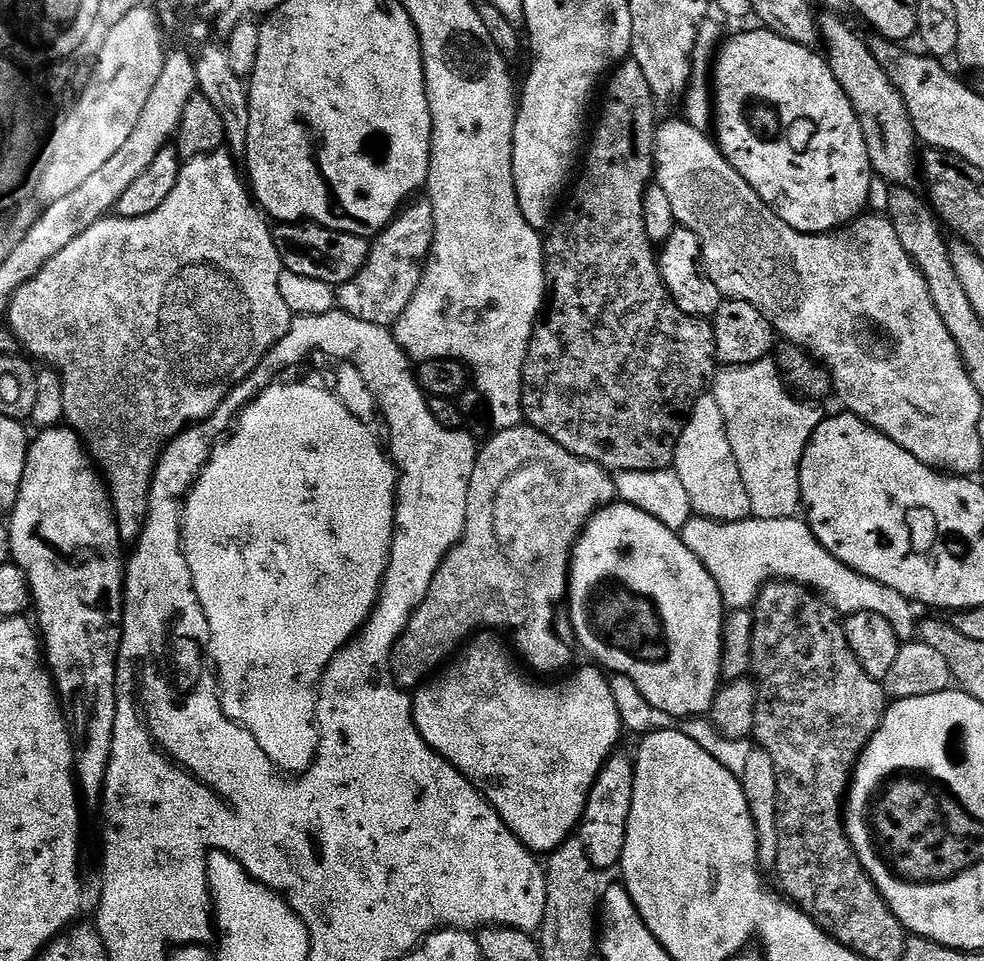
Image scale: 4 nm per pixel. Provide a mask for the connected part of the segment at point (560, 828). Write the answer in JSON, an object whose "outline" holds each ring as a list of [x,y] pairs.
{"outline":[[[477,639],[475,642],[469,643],[467,647],[439,673],[439,676],[441,675],[440,680],[433,679],[431,682],[425,683],[423,687],[415,693],[414,711],[416,714],[416,725],[424,741],[427,742],[437,754],[449,760],[467,780],[471,780],[472,783],[479,788],[480,793],[492,803],[492,807],[495,808],[498,815],[503,818],[512,833],[528,847],[529,852],[551,854],[555,852],[556,849],[562,847],[573,833],[579,829],[584,819],[584,807],[588,804],[590,790],[594,786],[598,774],[604,768],[604,763],[606,763],[609,756],[617,751],[616,743],[620,740],[620,732],[622,733],[618,702],[615,701],[615,695],[609,684],[609,677],[605,675],[599,667],[591,666],[592,668],[584,668],[581,672],[574,673],[569,680],[562,681],[560,685],[535,684],[535,682],[531,680],[533,677],[529,675],[527,671],[524,671],[525,673],[520,672],[521,665],[518,663],[517,657],[513,655],[510,648],[510,653],[508,653],[508,648],[502,641],[479,640],[480,639]]]}

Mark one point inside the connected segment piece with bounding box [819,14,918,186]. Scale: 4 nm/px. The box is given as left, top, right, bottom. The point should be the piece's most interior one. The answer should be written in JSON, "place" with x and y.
{"place":[891,138]}

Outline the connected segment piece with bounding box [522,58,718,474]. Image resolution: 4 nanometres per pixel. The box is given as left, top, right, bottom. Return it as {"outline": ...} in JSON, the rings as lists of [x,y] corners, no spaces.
{"outline":[[[631,58],[619,61],[618,67],[607,77],[603,92],[608,101],[601,106],[600,117],[597,120],[595,117],[594,127],[591,129],[590,139],[587,141],[586,151],[582,156],[582,167],[579,169],[578,179],[571,189],[570,199],[563,205],[554,227],[547,233],[549,236],[546,236],[550,303],[547,305],[546,315],[532,331],[532,341],[524,363],[524,385],[522,386],[524,420],[542,434],[554,438],[554,442],[558,442],[558,446],[570,450],[570,454],[595,464],[601,464],[613,473],[662,471],[673,467],[676,458],[676,443],[682,434],[684,424],[688,421],[688,415],[692,413],[692,407],[695,406],[697,398],[705,395],[710,381],[718,371],[715,330],[707,319],[686,314],[676,305],[676,299],[668,293],[668,287],[664,285],[654,241],[648,237],[650,220],[647,215],[644,217],[644,191],[647,190],[648,183],[650,185],[653,183],[656,170],[658,119],[656,120],[657,97],[652,91],[650,82],[646,82],[646,74],[642,74],[642,66],[638,66],[638,62]]]}

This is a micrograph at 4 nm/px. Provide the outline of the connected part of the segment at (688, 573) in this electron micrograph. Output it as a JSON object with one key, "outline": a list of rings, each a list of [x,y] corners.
{"outline":[[[613,502],[607,508],[601,508],[599,512],[595,512],[592,519],[588,521],[588,525],[581,531],[576,547],[572,550],[572,567],[566,604],[567,607],[572,607],[572,624],[576,627],[576,636],[580,639],[581,646],[590,655],[596,656],[595,663],[603,666],[609,673],[628,675],[632,678],[638,690],[649,700],[650,706],[657,713],[665,712],[668,716],[680,716],[679,718],[707,717],[711,713],[716,694],[722,687],[726,605],[718,582],[714,580],[710,570],[684,545],[679,535],[668,529],[658,518],[644,513],[632,504],[623,502]]]}

